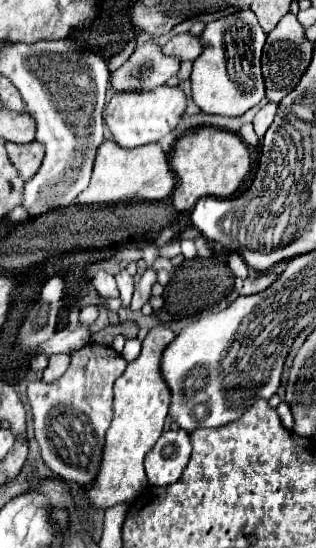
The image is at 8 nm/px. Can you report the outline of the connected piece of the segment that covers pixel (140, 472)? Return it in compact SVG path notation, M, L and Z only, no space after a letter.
M166 325L150 329L138 359L128 363L124 375L114 383L114 419L106 433L102 469L92 489L86 489L86 499L90 499L90 503L98 509L108 509L118 503L132 503L148 487L144 457L162 435L172 399L172 393L160 373L160 357L174 337L176 333Z

